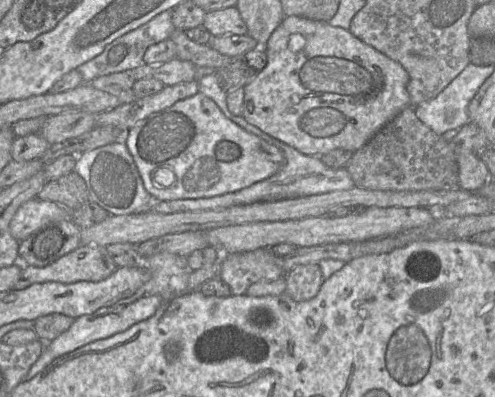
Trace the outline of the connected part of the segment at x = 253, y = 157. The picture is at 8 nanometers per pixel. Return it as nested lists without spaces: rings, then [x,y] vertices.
[[[200,92],[137,122],[125,133],[123,142],[155,201],[234,193],[271,177],[284,164],[279,148],[226,118],[217,104]]]

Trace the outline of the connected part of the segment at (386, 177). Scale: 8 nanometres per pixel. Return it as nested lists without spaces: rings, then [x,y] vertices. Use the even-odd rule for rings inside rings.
[[[409,106],[396,115],[383,128],[381,128],[362,148],[353,153],[352,158],[347,165],[347,170],[353,179],[355,186],[382,191],[421,191],[421,190],[453,190],[459,188],[458,163],[455,152],[450,141],[446,141],[442,135],[433,132],[429,127],[423,124],[416,116],[414,108]]]

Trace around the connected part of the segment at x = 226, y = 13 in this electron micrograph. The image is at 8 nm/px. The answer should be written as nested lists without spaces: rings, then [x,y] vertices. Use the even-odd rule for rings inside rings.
[[[236,6],[205,14],[202,24],[213,36],[247,35],[247,25]]]

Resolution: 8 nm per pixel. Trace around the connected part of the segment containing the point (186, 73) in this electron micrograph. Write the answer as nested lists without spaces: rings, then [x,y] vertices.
[[[177,57],[159,65],[144,64],[132,70],[127,70],[136,81],[146,78],[160,80],[165,86],[186,83],[196,80],[197,67],[190,61]]]

